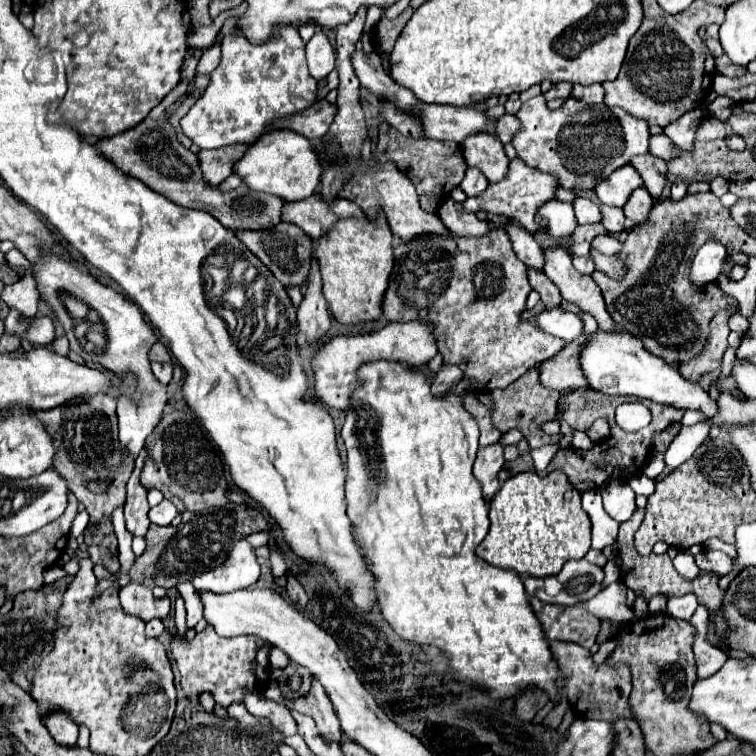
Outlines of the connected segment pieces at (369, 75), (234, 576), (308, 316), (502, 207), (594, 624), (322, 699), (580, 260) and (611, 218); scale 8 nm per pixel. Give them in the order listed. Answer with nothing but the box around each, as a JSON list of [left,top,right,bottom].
[[352,50,416,108],[190,538,260,594],[298,254,330,344],[462,158,560,232],[538,602,600,648],[292,682,342,742],[572,256,595,275],[600,204,624,234]]

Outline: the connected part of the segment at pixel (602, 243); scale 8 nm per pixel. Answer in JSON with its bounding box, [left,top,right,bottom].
[591,234,622,255]

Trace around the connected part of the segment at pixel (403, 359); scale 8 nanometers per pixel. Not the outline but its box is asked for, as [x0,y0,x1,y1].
[310,322,438,410]

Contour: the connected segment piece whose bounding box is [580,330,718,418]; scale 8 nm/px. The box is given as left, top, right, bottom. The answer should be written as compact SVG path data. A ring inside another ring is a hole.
M626 330L618 332L596 332L590 336L588 344L580 354L580 366L588 380L588 386L610 394L610 396L636 396L646 398L658 404L676 406L682 410L698 410L706 418L714 418L718 414L718 400L712 398L698 382L690 382L680 376L678 366L666 364L662 358L650 354L636 336Z

